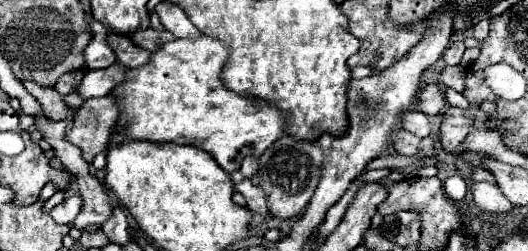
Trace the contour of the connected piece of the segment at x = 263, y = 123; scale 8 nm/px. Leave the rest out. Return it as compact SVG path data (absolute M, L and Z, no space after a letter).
M198 35L194 39L174 39L154 53L150 65L128 69L122 85L114 87L118 97L118 125L128 125L126 135L154 143L194 145L208 151L214 161L232 175L248 155L264 153L276 139L286 135L284 113L262 99L244 97L230 91L220 73L230 57L230 49L216 37Z

